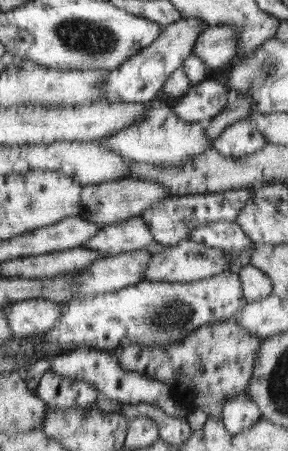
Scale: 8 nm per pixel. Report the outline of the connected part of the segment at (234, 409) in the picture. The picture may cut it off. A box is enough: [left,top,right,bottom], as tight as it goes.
[220,394,260,433]

